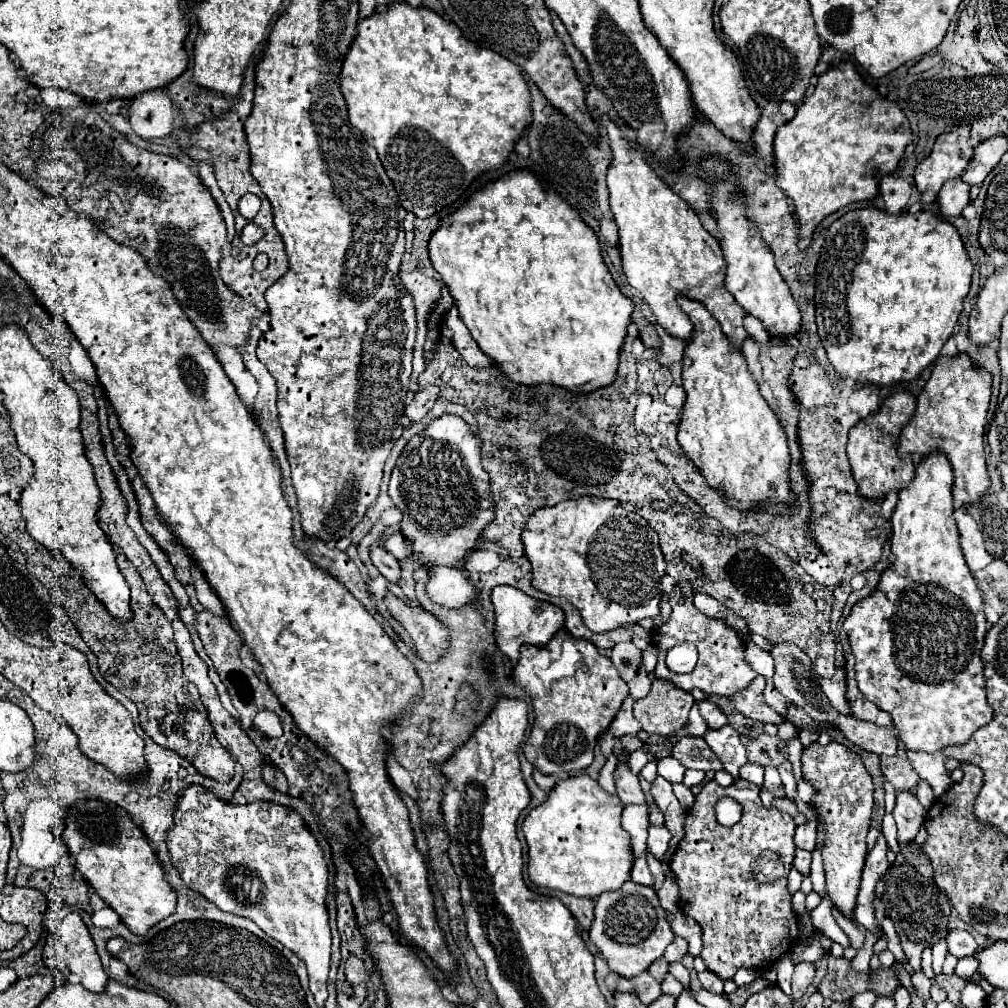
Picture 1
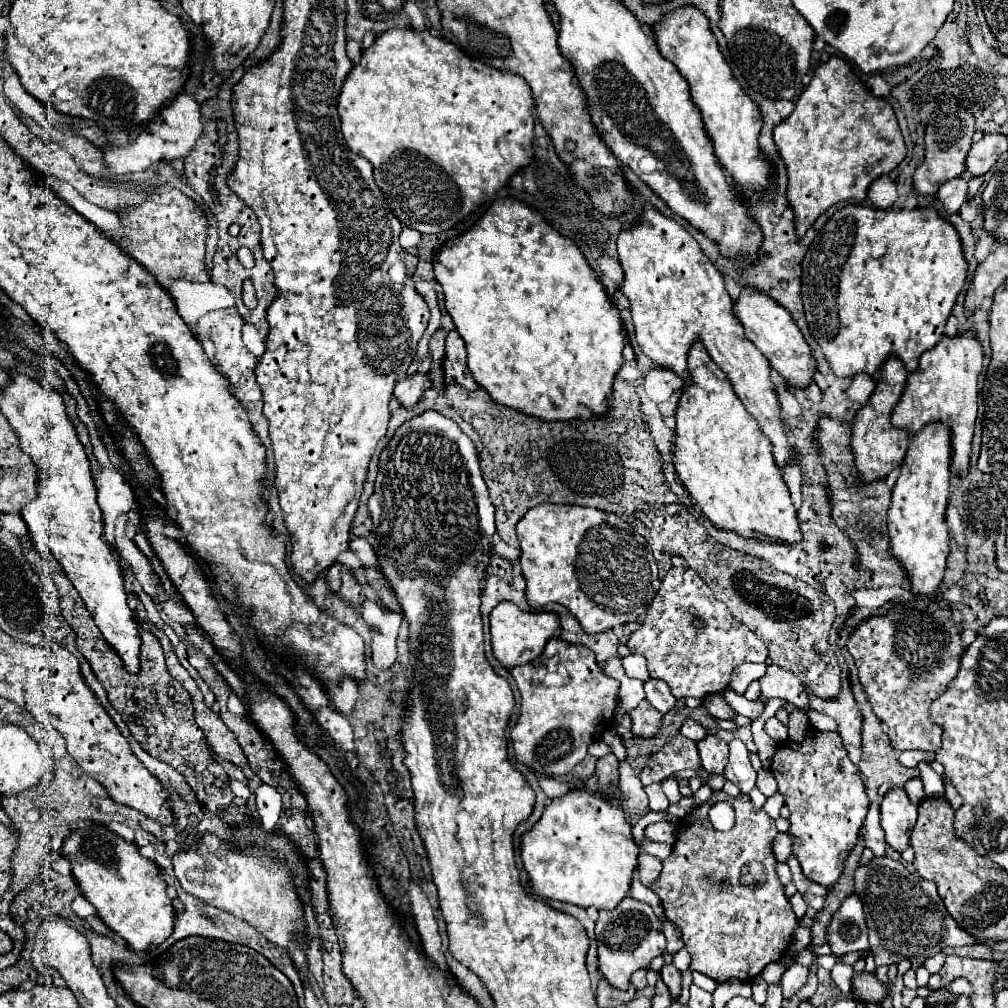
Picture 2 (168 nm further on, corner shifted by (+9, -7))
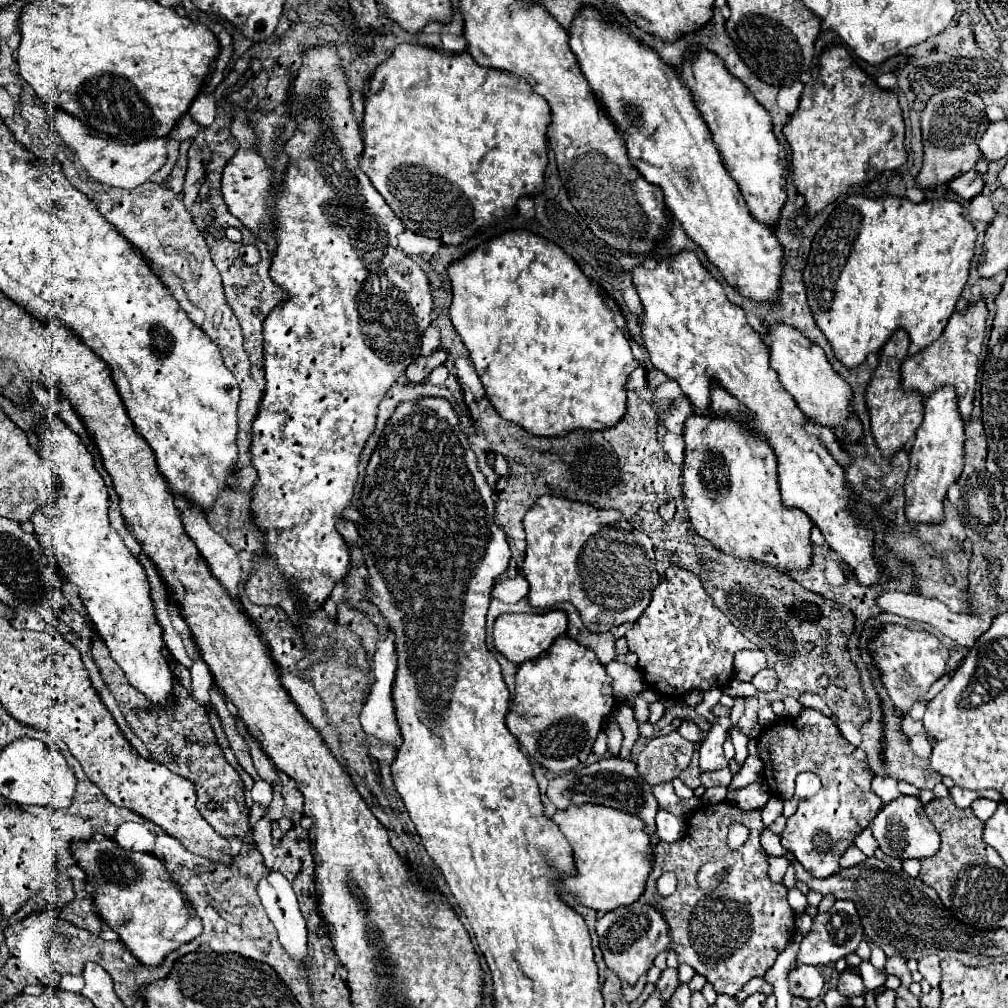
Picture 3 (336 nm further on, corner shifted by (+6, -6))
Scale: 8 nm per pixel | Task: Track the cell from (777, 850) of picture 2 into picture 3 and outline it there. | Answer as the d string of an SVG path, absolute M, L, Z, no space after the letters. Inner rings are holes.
M764 829L764 831L762 831L760 843L762 843L764 851L766 851L770 857L782 857L782 855L786 853L786 849L784 849L782 843L780 843L780 837L774 835L770 829Z

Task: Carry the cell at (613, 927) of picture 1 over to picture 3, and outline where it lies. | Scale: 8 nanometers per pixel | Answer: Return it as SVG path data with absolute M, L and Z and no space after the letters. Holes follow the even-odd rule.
M640 901L604 913L596 923L596 933L608 969L612 969L628 985L634 985L638 977L650 969L656 955L666 951L670 945L668 925L664 917L652 905Z

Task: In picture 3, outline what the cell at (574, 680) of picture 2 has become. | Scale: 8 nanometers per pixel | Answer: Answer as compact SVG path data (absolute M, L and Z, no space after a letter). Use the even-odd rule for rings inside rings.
M562 635L544 655L518 667L516 695L506 715L506 725L528 757L552 773L562 773L586 761L596 735L602 731L614 707L612 679L606 675L596 653Z

